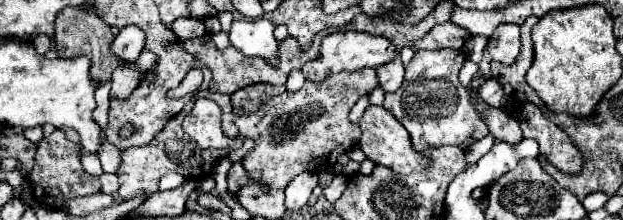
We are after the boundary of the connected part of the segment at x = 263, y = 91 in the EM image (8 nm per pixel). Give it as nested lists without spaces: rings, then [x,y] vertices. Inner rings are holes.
[[[253,84],[253,86],[245,86],[237,92],[231,94],[231,106],[233,112],[253,112],[253,108],[257,108],[257,104],[261,100],[267,100],[269,96],[281,94],[285,90],[285,86],[273,86],[273,84]]]

